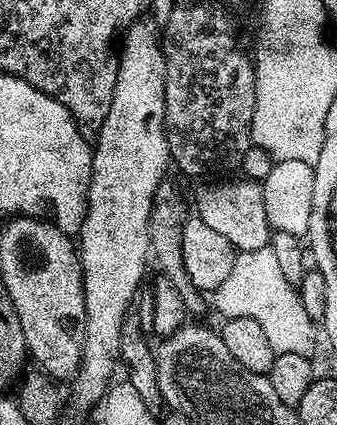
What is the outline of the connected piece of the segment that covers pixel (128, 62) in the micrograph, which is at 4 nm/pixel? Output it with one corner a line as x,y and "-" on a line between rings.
148,20
135,21
123,34
122,44
118,49
120,66
116,76
114,99
110,103
110,111
106,111
106,119
99,133
94,138
88,210
78,232
80,266
84,272
86,327
80,371
71,382
72,401
76,405
99,406
113,380
112,372
116,365
118,369
122,323
142,289
140,280
144,277
144,268
150,265
148,224
150,207
154,203
154,191
158,191
158,183
165,180
167,173
164,172
170,168
168,140
164,134
164,50
158,25

